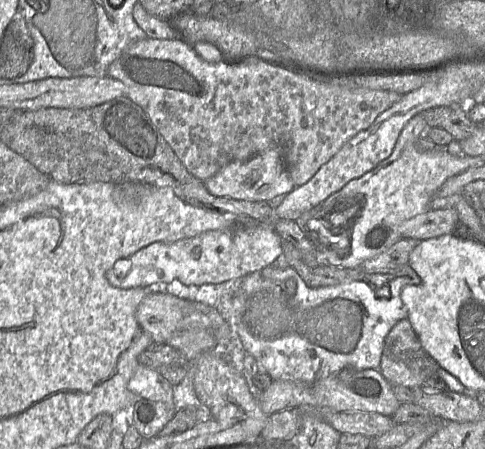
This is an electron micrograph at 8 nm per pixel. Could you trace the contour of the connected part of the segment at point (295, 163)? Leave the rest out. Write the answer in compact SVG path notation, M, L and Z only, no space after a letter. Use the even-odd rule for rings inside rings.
M146 38L132 43L110 64L108 76L121 81L127 87L127 96L143 108L187 170L196 178L206 181L232 161L244 161L267 150L279 150L294 187L302 186L309 181L319 168L328 162L350 138L370 126L380 113L396 103L403 95L388 90L343 87L330 83L330 81L323 81L283 69L256 56L252 56L238 65L227 60L210 63L203 60L193 47L189 47L177 39Z

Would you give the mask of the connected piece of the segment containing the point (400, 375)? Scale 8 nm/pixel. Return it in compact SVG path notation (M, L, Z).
M398 321L387 334L381 355L379 370L391 385L409 388L433 387L447 389L438 374L439 364L425 351L410 321Z

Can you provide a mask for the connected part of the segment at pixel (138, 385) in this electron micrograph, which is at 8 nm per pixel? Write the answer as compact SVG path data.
M141 363L130 378L128 389L145 399L175 404L173 386L156 369Z

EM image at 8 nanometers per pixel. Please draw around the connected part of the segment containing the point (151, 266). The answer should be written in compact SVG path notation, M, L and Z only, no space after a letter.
M251 223L230 230L212 230L175 242L154 242L128 258L119 259L106 278L118 288L165 287L172 281L186 285L222 283L241 278L271 265L282 254L281 237L262 223Z

